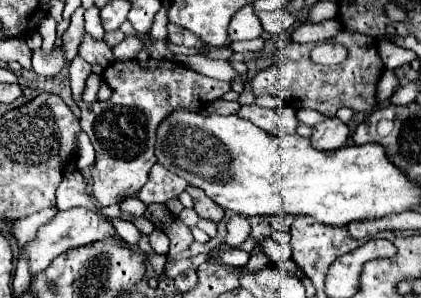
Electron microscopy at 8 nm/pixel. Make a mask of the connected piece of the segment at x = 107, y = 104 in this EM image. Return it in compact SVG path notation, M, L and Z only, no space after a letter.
M79 55L69 65L69 79L73 89L73 101L81 109L81 129L89 135L97 161L91 167L93 175L93 197L101 205L119 203L125 195L135 193L147 181L149 169L157 163L155 157L155 131L163 119L175 109L197 111L229 91L227 81L217 81L201 75L175 61L113 61L103 71L103 81L111 87L113 95L109 101L83 101L85 79L91 73L91 65Z

